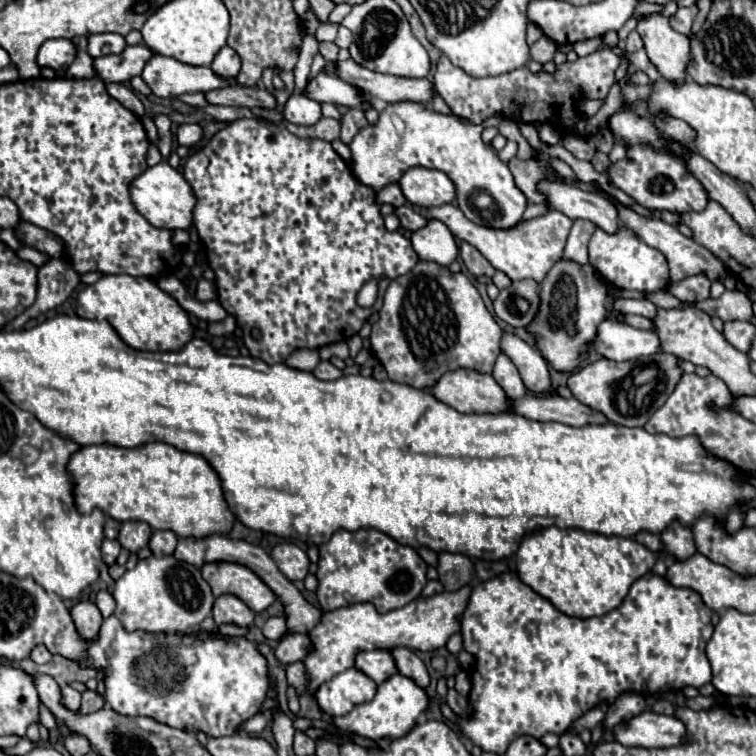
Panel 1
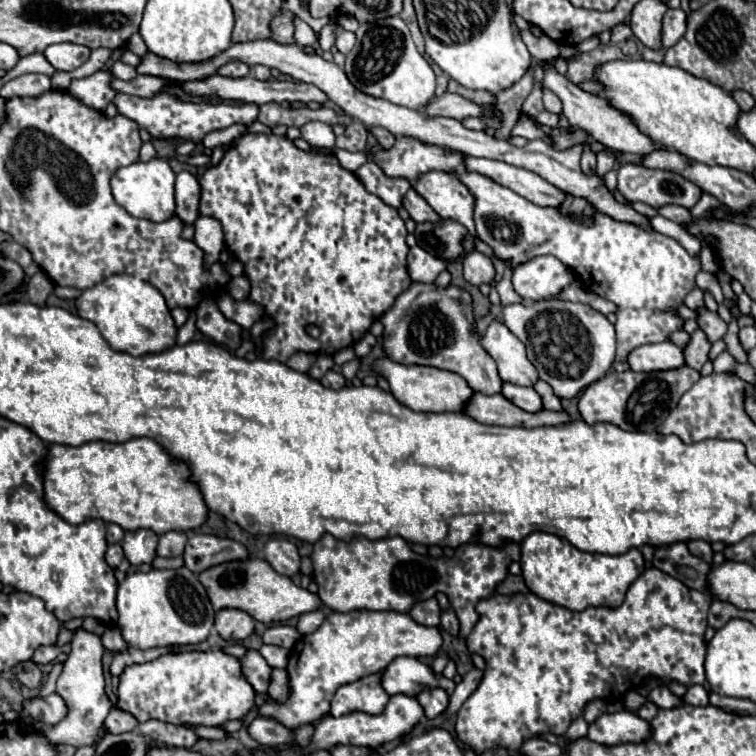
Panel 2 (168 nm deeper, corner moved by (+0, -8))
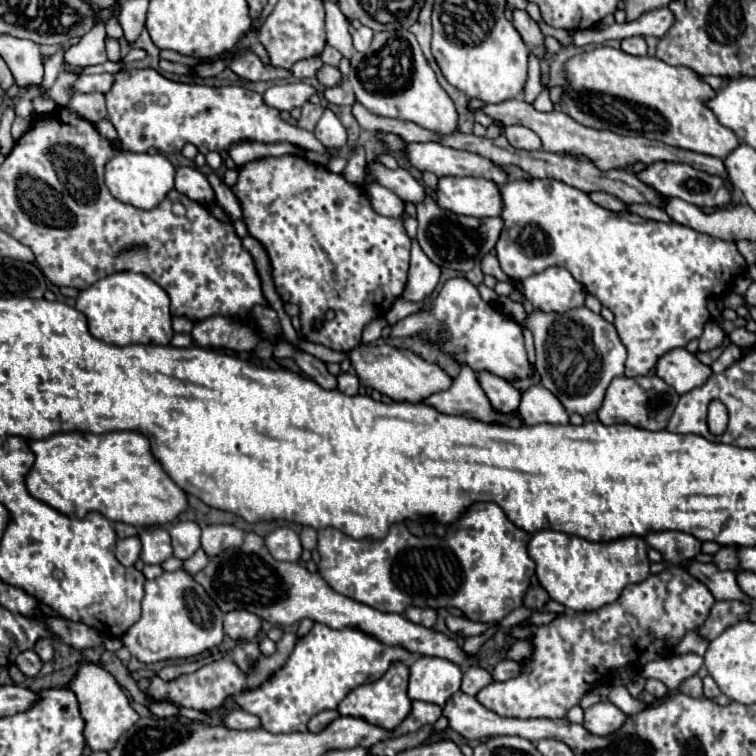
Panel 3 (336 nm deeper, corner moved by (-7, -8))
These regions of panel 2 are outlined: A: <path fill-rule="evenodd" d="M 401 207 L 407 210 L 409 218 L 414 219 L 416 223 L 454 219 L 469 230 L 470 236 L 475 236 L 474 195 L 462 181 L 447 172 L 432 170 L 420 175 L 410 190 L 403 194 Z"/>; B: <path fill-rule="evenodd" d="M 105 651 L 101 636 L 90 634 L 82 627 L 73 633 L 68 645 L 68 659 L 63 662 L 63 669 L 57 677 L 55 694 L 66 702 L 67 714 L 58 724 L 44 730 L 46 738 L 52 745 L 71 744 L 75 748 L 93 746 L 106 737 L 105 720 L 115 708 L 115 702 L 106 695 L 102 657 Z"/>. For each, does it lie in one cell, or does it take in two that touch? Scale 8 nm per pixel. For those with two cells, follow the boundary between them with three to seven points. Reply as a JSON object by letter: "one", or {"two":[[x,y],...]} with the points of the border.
{"A":{"two":[[412,187],[426,202],[440,218]]},"B":"one"}

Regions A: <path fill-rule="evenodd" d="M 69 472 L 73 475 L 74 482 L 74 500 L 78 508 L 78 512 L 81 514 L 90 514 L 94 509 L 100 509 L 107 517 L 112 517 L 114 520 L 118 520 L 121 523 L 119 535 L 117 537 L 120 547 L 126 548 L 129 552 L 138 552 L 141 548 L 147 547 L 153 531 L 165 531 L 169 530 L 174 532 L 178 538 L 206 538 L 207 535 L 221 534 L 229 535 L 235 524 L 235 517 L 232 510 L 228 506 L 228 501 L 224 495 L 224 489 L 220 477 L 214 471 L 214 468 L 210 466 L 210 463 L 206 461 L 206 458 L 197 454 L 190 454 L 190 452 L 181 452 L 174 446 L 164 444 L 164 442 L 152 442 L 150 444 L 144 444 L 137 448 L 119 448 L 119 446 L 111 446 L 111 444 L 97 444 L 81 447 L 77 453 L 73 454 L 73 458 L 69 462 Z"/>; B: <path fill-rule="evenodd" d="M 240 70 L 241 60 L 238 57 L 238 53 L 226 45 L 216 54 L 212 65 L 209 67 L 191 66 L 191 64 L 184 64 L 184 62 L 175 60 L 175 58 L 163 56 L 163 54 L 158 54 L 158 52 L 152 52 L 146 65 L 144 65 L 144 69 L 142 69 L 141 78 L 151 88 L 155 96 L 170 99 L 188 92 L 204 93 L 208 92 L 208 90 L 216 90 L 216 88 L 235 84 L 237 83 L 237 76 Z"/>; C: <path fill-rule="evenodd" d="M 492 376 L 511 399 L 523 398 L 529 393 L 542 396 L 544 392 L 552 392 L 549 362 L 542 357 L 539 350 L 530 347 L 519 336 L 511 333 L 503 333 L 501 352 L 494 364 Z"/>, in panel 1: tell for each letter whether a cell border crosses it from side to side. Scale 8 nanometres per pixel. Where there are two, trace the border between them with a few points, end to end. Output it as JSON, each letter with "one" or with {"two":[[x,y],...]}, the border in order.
{"A":{"two":[[120,522],[130,519],[145,521],[153,530]]},"B":{"two":[[209,66],[221,77],[236,79]]},"C":{"two":[[501,351],[515,366],[519,373],[519,378],[528,393]]}}

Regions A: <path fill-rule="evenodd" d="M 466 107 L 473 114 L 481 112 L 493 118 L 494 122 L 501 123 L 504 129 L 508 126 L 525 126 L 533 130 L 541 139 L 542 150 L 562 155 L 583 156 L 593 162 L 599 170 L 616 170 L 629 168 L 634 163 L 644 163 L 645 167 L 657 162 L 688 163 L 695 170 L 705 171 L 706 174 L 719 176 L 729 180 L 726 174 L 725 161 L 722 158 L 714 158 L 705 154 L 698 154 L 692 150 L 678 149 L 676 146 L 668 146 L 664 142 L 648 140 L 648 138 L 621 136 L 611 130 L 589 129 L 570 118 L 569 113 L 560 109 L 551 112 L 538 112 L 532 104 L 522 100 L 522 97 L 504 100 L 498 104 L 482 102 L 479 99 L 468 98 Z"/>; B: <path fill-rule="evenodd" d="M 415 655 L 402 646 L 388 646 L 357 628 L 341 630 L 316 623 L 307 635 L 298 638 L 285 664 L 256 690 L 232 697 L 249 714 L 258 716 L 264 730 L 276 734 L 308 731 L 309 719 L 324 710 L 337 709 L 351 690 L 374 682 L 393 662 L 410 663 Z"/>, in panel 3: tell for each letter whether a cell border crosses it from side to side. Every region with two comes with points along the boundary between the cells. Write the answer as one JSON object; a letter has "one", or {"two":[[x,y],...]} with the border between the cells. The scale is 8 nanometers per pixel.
{"A":"one","B":"one"}

